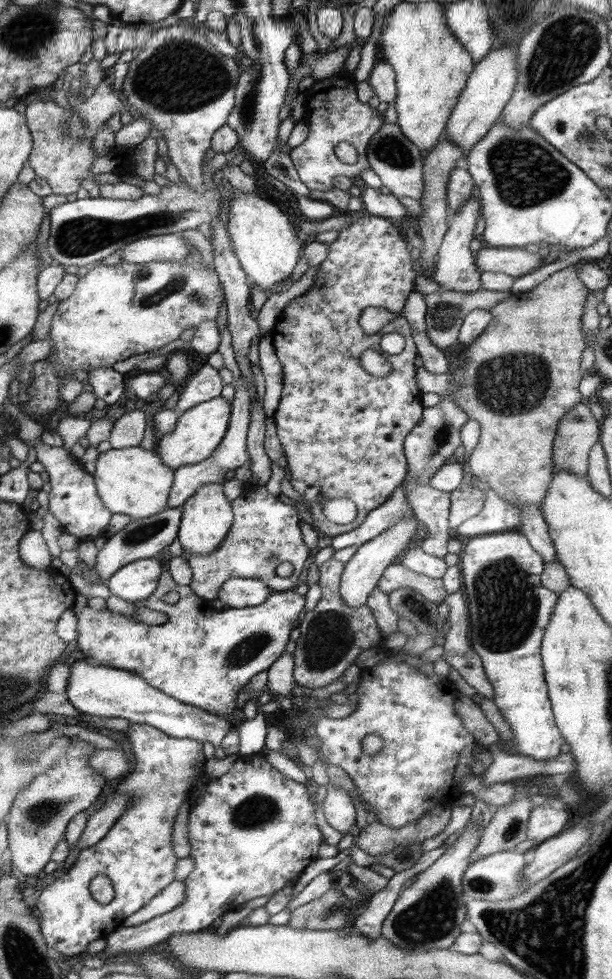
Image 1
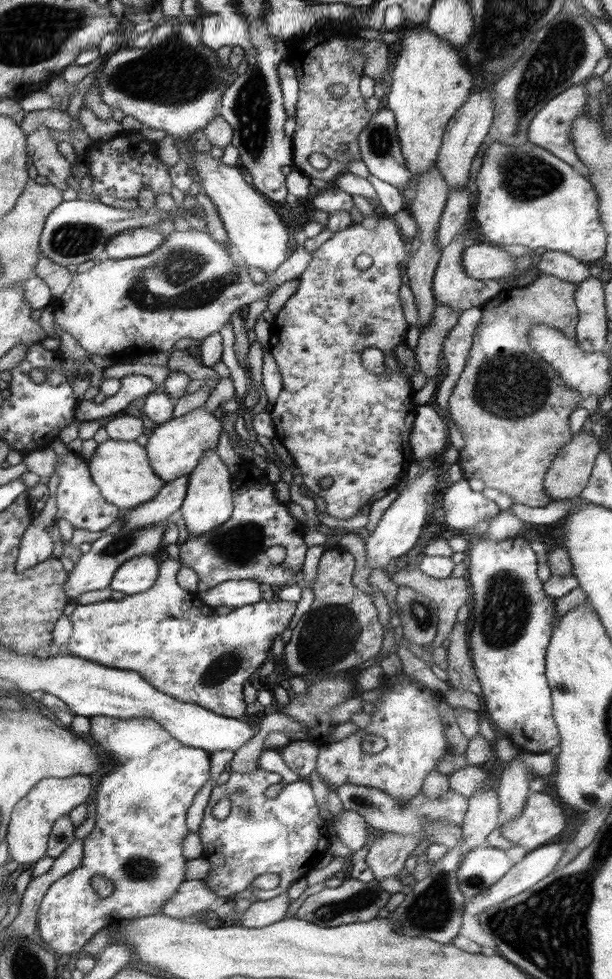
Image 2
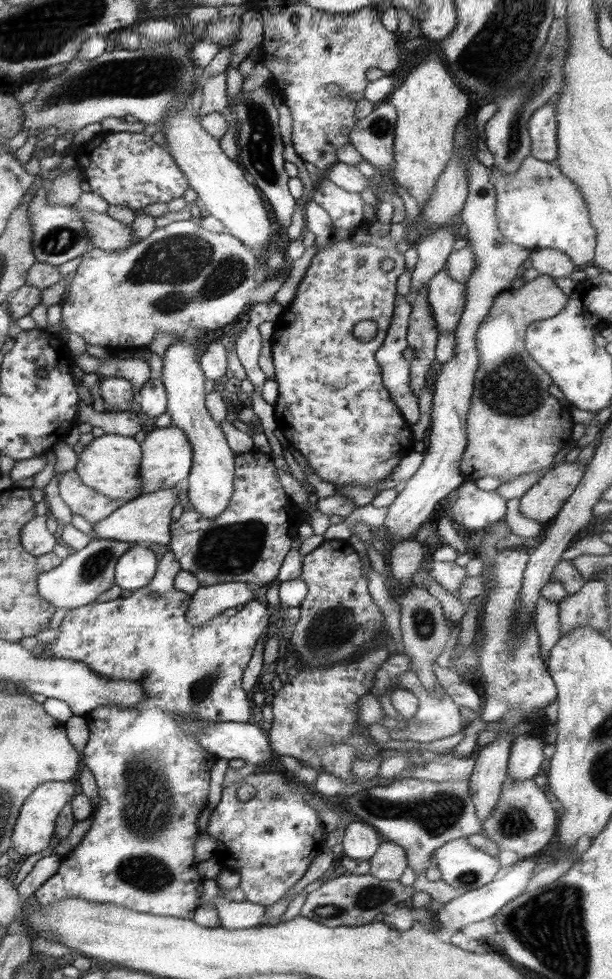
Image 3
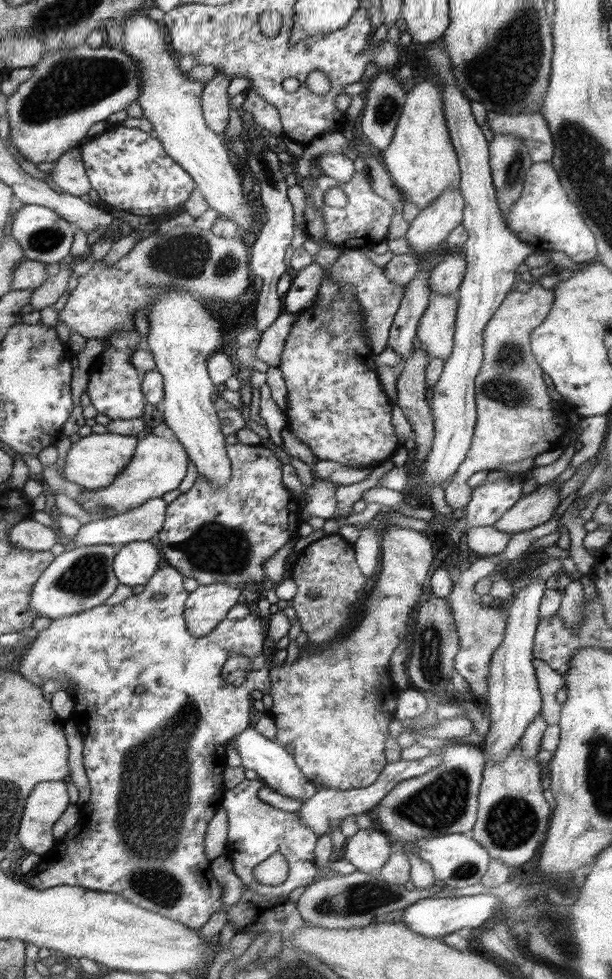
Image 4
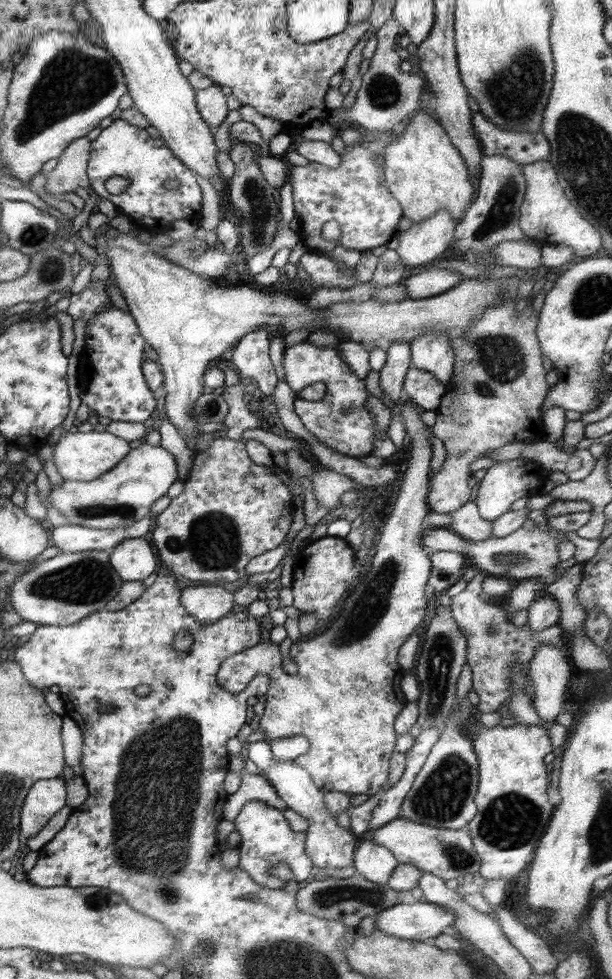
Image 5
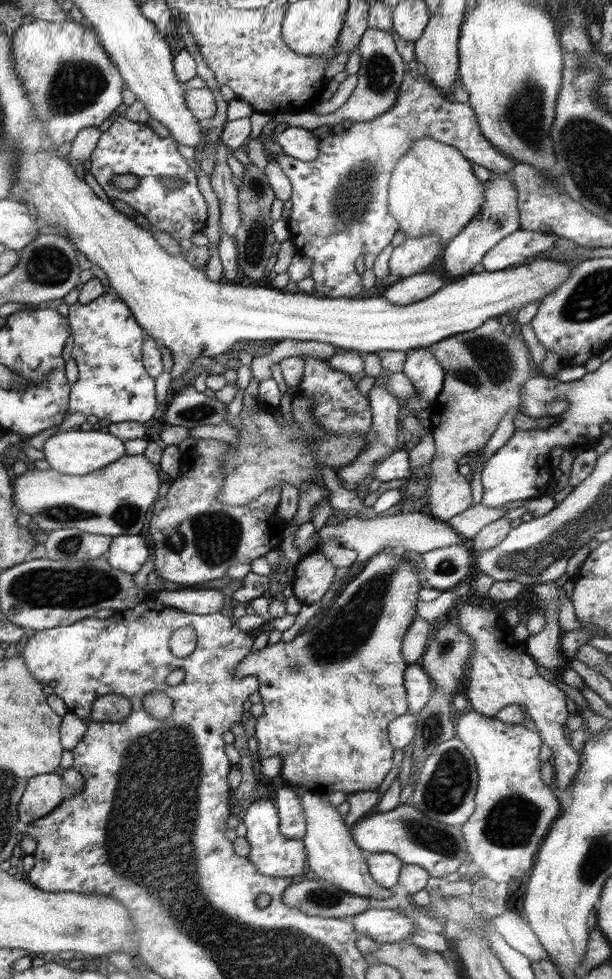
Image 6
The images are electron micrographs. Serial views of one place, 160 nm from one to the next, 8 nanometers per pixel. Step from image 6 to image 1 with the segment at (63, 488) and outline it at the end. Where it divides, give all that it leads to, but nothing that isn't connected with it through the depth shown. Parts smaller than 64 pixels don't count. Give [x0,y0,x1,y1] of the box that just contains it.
[154,396,230,472]

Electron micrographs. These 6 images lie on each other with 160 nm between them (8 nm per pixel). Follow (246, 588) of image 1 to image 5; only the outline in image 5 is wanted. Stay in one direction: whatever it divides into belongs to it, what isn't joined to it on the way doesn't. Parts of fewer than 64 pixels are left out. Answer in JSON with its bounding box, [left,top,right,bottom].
[179,586,233,623]

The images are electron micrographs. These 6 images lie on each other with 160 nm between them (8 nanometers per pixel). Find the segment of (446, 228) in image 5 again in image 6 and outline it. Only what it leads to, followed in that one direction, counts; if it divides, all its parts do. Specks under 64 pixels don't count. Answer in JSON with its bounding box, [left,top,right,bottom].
[387,235,440,279]

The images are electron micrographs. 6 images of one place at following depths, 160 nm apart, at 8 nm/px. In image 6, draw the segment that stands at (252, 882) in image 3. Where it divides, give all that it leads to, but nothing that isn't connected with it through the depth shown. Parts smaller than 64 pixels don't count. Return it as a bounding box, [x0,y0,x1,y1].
[243,799,306,878]

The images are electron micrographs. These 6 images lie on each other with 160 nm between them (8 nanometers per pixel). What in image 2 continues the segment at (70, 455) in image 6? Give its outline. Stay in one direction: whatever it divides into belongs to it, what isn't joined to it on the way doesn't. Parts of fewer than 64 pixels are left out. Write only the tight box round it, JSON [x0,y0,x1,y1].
[86,440,165,512]

